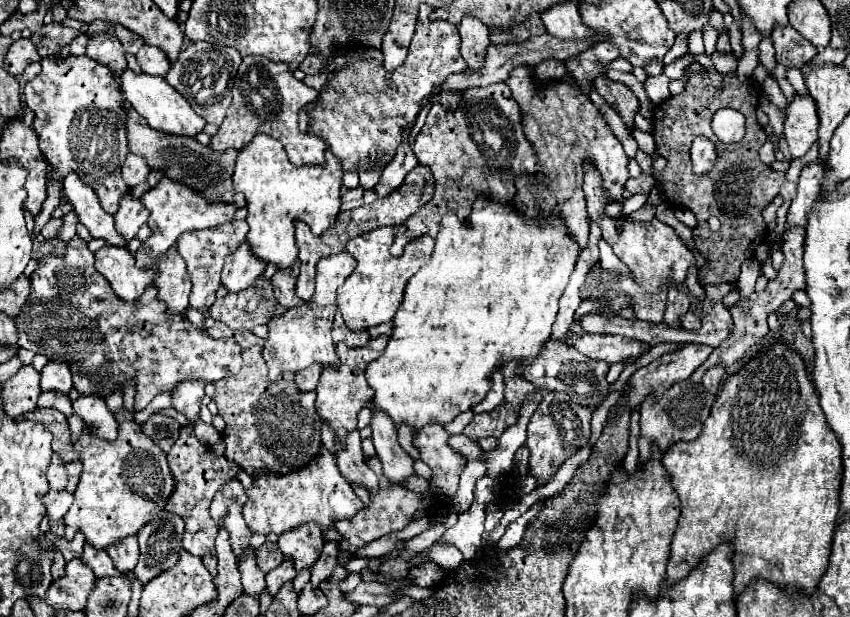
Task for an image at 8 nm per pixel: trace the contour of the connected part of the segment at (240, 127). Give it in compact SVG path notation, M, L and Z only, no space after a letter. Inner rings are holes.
M243 58L237 80L233 86L233 102L227 108L227 116L219 132L211 138L213 150L225 152L229 148L243 150L255 134L275 136L289 154L289 160L295 166L323 166L327 144L321 138L301 134L297 126L299 110L317 98L317 90L309 88L305 82L297 80L293 72L283 66L283 62L271 62L265 58Z

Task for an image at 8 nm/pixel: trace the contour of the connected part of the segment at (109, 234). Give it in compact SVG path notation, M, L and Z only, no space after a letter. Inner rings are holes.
M69 172L63 178L63 190L65 190L65 198L73 204L73 210L77 212L79 220L87 226L87 230L93 234L93 238L103 238L111 246L123 244L123 238L115 234L113 216L101 210L101 204L91 186L79 180L75 172Z

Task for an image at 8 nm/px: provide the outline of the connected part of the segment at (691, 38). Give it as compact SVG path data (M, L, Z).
M695 31L688 36L688 48L696 55L704 52L705 49L701 32Z

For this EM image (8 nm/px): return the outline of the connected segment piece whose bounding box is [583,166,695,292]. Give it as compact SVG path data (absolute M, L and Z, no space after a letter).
M587 166L585 170L585 198L587 198L587 212L593 222L599 224L603 230L603 240L611 244L613 252L619 256L619 260L629 268L629 272L635 276L635 282L649 290L649 292L659 292L661 286L677 286L683 284L687 270L695 264L693 252L681 242L681 238L675 234L675 230L657 218L653 222L629 222L625 220L621 230L615 230L615 220L603 216L603 208L609 204L607 192L599 186L599 176L595 174L593 166Z

